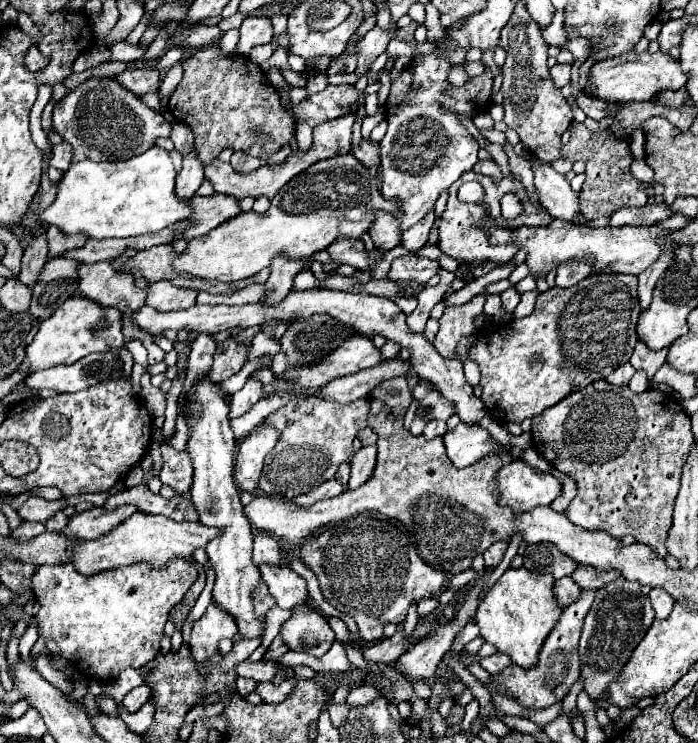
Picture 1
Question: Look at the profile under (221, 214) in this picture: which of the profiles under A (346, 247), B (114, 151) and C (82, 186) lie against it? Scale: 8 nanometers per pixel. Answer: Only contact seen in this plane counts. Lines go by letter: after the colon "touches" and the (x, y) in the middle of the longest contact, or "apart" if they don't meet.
A: apart
B: apart
C: touches (192, 209)

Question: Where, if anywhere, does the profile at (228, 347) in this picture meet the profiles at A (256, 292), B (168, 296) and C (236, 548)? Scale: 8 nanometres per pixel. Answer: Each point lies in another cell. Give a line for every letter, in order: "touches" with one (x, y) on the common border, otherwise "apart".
A: apart
B: apart
C: touches (212, 380)

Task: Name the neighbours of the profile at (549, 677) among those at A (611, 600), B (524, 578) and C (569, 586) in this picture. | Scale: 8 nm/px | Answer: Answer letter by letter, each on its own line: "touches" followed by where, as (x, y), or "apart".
A: touches (581, 632)
B: touches (542, 645)
C: touches (576, 601)

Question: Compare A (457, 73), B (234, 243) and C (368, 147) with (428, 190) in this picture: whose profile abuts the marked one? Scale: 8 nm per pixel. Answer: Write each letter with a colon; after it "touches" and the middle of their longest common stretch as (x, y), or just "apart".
A: touches (452, 84)
B: touches (385, 198)
C: touches (380, 155)

